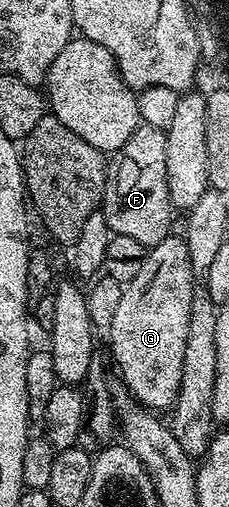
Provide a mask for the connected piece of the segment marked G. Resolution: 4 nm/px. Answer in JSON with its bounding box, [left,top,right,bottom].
[108,236,194,411]

